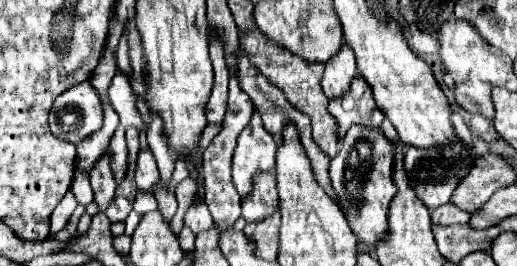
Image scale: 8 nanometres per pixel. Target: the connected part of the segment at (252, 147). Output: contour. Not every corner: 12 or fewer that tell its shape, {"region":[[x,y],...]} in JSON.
{"region":[[253,112],[237,138],[233,184],[249,196],[253,174],[275,168],[277,140]]}

